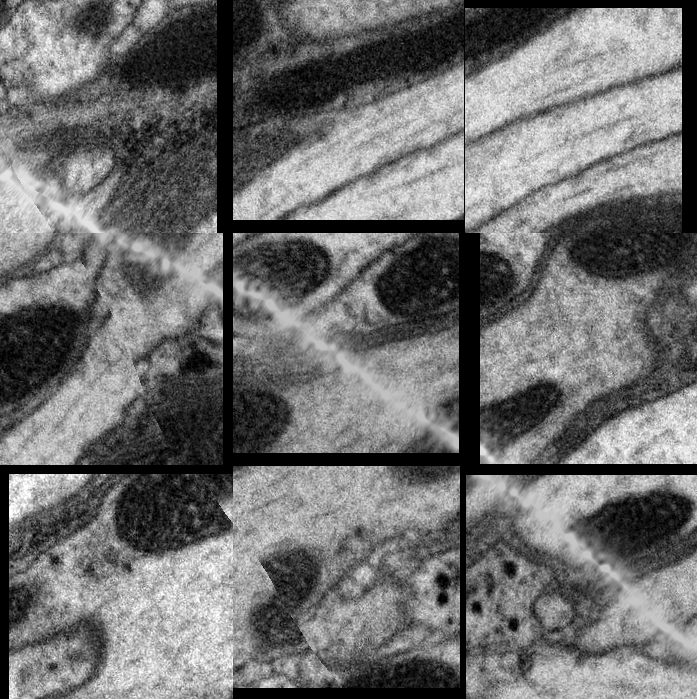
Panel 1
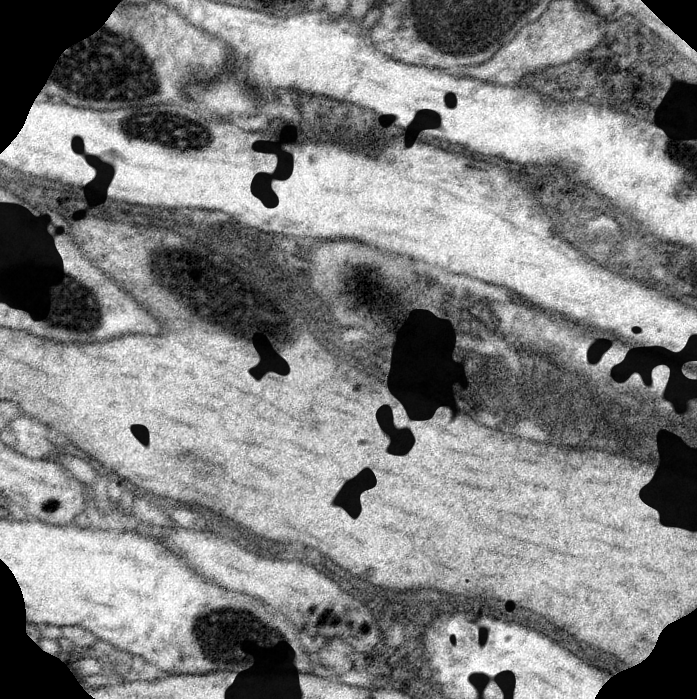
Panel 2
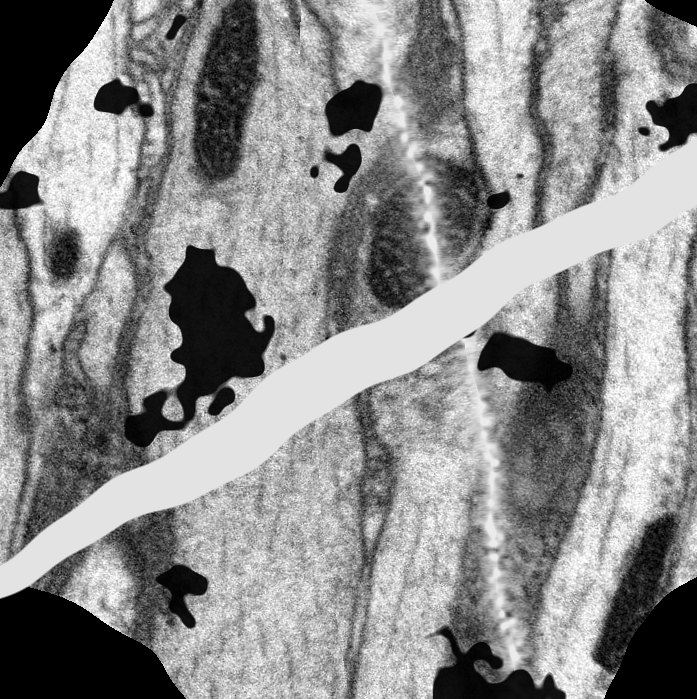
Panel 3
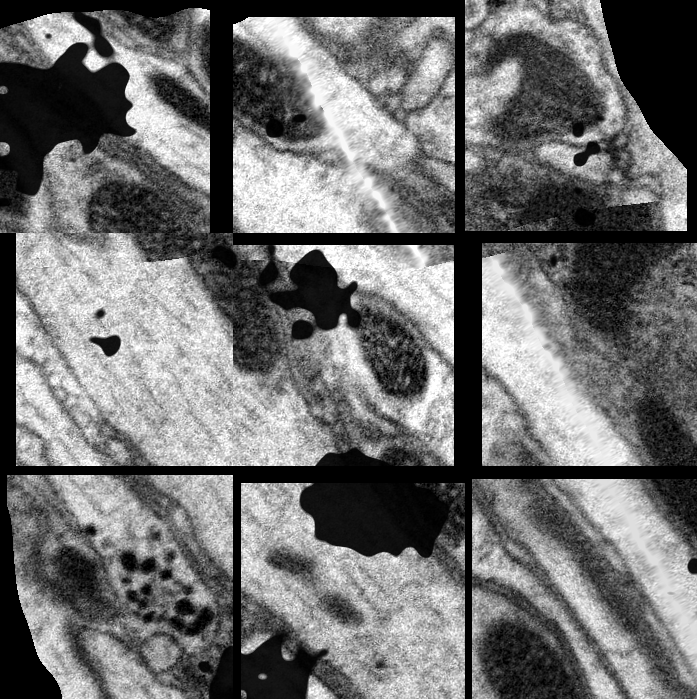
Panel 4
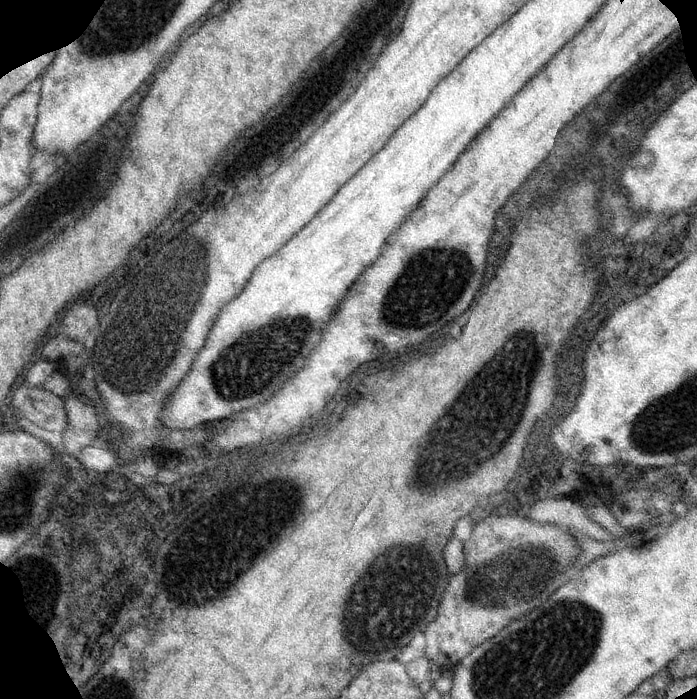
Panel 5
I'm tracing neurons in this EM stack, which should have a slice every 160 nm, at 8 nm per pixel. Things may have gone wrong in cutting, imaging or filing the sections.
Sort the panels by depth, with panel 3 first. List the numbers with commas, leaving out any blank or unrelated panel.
3, 2, 4, 1, 5

